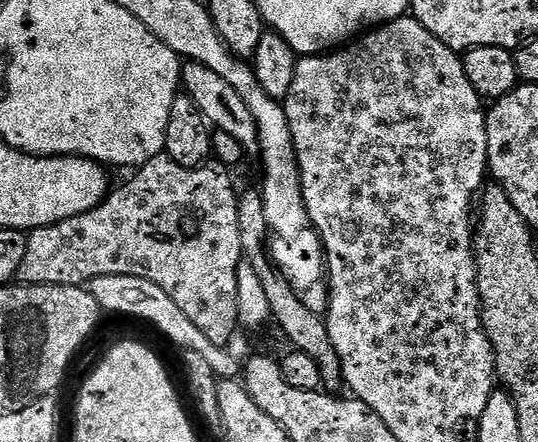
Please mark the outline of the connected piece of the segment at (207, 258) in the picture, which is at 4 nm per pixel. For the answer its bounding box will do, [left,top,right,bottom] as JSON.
[17,155,244,346]

